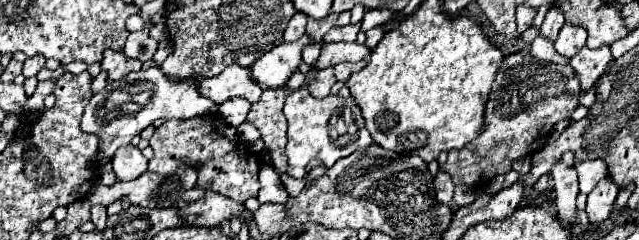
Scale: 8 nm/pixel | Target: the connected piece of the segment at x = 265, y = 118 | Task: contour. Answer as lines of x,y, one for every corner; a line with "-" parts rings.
263,90
263,96
257,104
251,106
247,122
255,124
261,132
265,148
271,152
273,168
279,174
279,142
287,142
287,122
283,116
287,92
281,90

